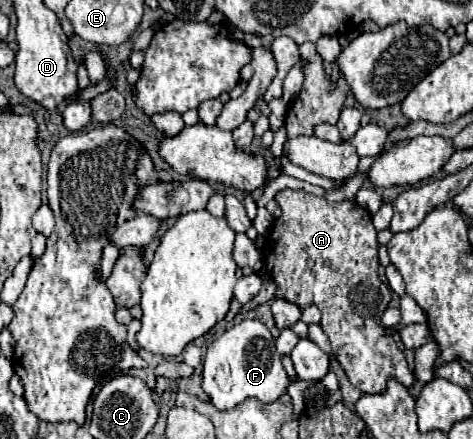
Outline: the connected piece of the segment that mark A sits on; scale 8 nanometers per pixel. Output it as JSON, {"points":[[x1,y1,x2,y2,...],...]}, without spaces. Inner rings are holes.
{"points":[[279,191,275,201,281,207,281,217,275,219,271,235,265,239,263,257,265,267,271,273,277,285,277,299,287,299,297,307,305,309,309,305,317,305,323,319,321,329,331,341,333,355,337,357,339,365,347,373,349,381,361,389,363,393,381,393,385,391,385,383,389,377,395,377,405,387,413,387,415,377,409,373,407,361,399,347,395,345,393,337,381,323,381,317,391,301,391,291,379,279,379,259,377,259,377,231,371,225,371,215,355,201,341,201,331,203,325,197,309,195,305,191]]}

